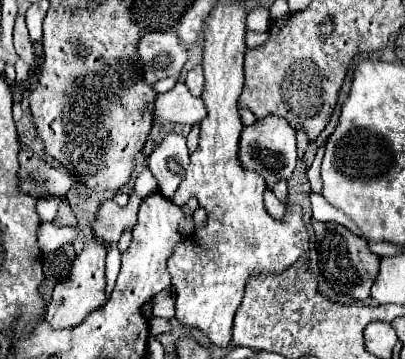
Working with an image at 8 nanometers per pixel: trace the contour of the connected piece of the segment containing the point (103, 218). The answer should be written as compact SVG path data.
M136 193L130 195L130 203L126 207L118 207L112 199L104 201L100 205L94 221L90 221L90 225L98 227L98 239L104 239L106 243L118 241L124 229L134 227L140 203L142 203L142 199Z

